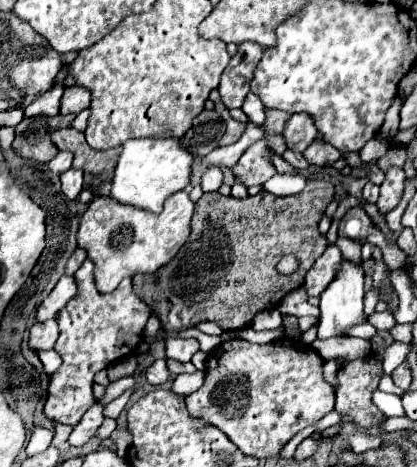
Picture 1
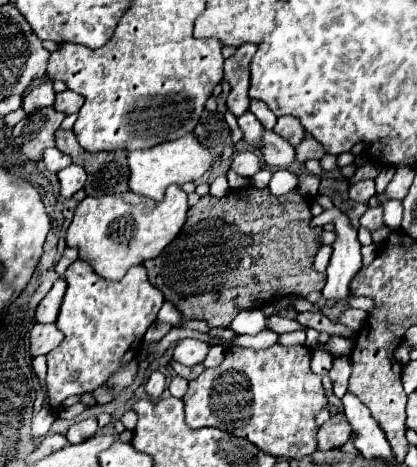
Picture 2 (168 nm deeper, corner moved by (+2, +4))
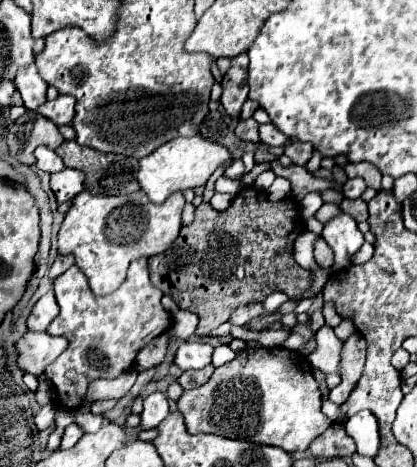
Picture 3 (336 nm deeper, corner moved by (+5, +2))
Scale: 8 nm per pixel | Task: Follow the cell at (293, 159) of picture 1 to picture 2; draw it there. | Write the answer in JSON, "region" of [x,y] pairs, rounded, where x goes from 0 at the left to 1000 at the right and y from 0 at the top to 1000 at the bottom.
{"region":[[[638,278],[628,291],[628,343],[643,355],[662,355],[662,360],[691,360],[705,347],[705,313],[691,308],[686,300],[676,300],[667,287],[657,287],[652,278]]]}

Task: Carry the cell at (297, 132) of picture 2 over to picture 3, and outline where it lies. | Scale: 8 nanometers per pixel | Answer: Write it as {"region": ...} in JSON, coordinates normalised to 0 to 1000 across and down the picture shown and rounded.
{"region":[[[650,261],[621,270],[621,287],[626,287],[626,304],[640,313],[683,313],[693,304],[693,296]]]}

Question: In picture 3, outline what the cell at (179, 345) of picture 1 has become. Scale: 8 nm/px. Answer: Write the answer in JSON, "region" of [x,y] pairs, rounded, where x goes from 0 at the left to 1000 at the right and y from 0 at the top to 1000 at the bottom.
{"region":[[[444,728],[424,758],[420,758],[420,779],[434,792],[472,792],[472,788],[492,788],[506,775],[506,758],[511,758],[511,737],[482,732],[482,728]]]}

